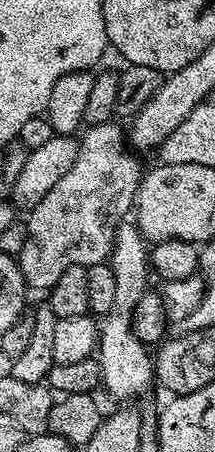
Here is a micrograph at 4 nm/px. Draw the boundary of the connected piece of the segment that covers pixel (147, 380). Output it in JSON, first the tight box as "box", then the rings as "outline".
{"box":[97,222,153,402],"outline":[[[135,222],[120,223],[115,232],[115,241],[111,247],[109,263],[117,281],[116,297],[113,310],[102,317],[99,324],[99,343],[97,359],[103,375],[102,385],[119,402],[127,402],[130,396],[139,396],[150,384],[153,384],[153,356],[148,345],[142,344],[131,329],[131,311],[133,306],[149,290],[149,244]]]}

